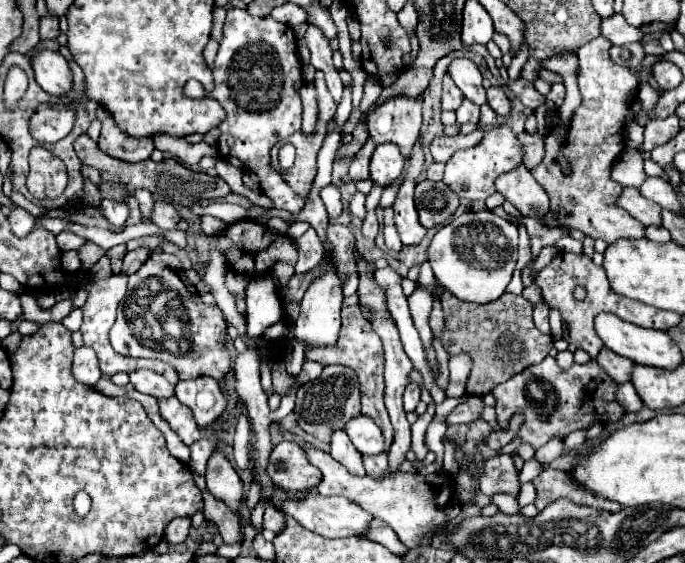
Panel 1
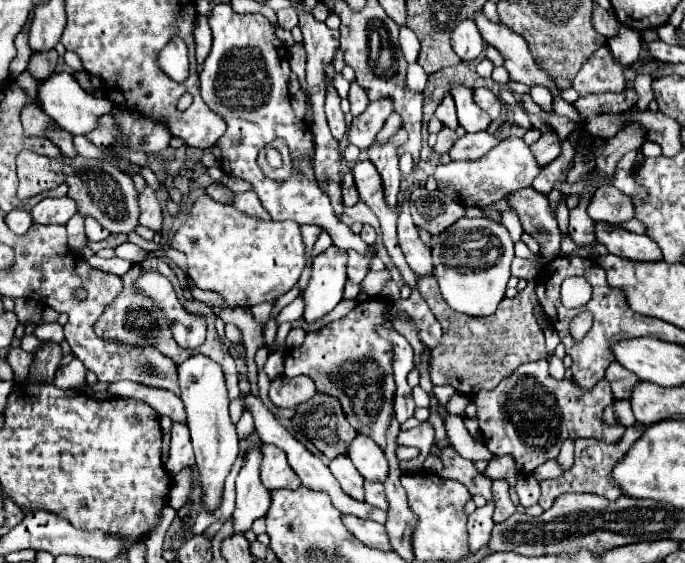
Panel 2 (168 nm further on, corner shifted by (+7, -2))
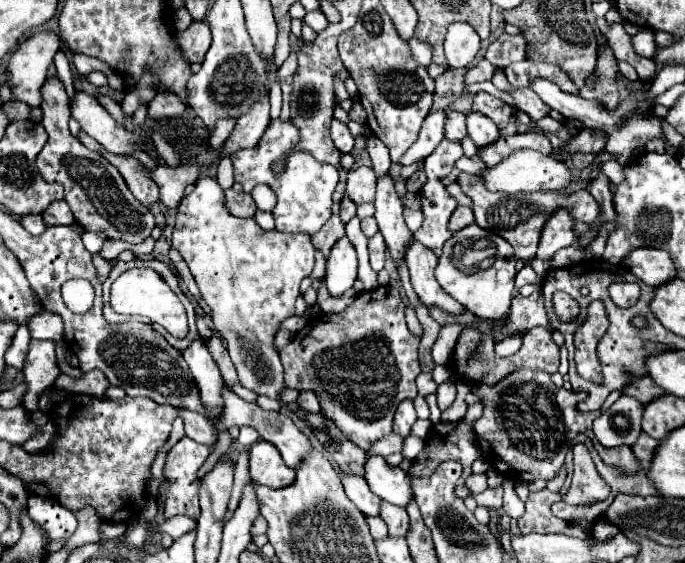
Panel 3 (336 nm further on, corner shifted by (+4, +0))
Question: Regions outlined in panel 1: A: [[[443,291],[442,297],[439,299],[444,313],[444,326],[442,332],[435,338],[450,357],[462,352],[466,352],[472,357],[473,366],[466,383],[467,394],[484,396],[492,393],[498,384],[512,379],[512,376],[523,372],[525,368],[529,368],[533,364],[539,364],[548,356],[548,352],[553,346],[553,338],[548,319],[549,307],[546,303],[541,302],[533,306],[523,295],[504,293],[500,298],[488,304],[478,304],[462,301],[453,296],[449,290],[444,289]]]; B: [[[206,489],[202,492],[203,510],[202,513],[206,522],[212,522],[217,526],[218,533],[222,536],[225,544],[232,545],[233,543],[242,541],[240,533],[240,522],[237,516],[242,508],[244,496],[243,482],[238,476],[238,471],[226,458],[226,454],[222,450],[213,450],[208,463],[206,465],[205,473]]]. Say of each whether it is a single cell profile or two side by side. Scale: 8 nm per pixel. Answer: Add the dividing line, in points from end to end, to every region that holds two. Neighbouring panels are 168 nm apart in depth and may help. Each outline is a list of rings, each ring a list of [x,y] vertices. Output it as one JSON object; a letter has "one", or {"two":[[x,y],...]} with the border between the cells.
{"A":{"two":[[533,306],[533,323],[543,333],[550,335]]},"B":{"two":[[206,489],[221,501],[236,515]]}}

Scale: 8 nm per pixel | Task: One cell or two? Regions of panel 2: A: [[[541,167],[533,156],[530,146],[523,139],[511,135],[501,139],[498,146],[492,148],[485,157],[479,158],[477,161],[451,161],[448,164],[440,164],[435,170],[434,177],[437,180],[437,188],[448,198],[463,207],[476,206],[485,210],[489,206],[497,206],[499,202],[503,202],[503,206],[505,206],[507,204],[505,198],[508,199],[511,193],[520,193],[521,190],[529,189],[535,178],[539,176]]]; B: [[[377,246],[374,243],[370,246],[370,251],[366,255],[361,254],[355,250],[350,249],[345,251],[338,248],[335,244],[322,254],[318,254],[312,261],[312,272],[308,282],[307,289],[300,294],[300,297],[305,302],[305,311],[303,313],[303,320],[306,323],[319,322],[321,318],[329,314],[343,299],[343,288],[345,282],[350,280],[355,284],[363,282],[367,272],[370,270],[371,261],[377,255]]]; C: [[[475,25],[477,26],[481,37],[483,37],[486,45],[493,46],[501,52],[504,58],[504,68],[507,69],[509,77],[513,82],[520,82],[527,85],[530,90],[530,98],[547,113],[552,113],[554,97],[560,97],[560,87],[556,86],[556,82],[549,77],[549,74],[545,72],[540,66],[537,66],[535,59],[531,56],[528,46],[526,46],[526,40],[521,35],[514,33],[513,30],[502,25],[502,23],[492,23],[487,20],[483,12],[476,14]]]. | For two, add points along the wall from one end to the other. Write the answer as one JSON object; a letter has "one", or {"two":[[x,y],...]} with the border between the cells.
{"A":"one","B":{"two":[[348,251],[346,264],[348,279]]},"C":{"two":[[531,89],[541,86],[553,97]]}}

